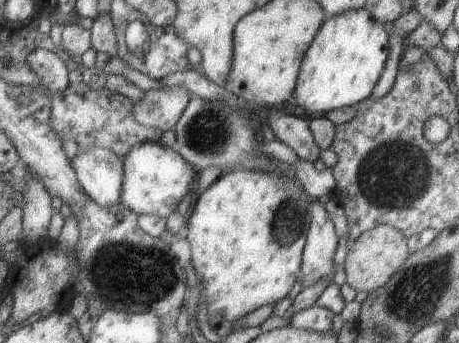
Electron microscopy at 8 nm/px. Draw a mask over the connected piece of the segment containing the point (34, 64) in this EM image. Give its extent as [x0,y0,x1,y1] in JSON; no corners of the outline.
[27,48,69,91]

